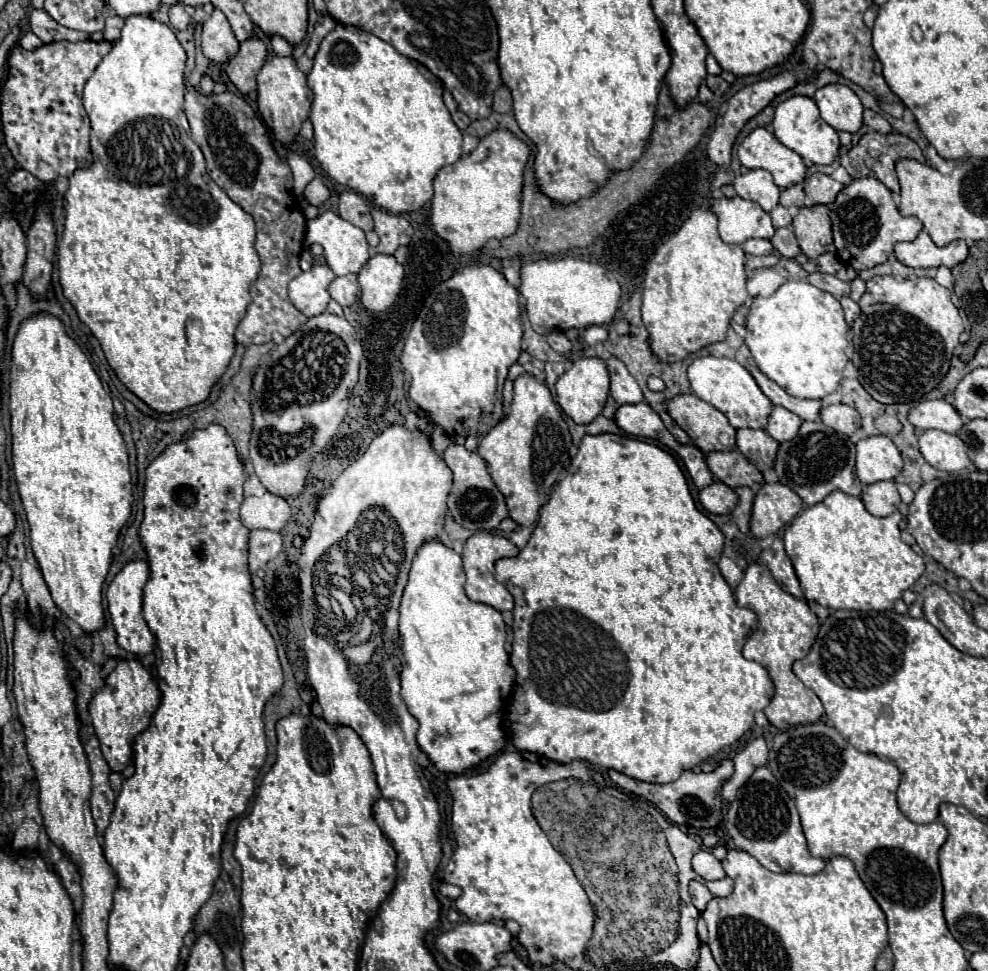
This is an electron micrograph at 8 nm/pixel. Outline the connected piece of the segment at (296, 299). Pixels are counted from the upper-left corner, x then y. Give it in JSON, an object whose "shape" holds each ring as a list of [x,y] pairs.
{"shape":[[[312,266],[308,272],[302,272],[290,282],[290,302],[306,316],[322,314],[330,302],[328,286],[334,278],[336,276],[328,266]]]}

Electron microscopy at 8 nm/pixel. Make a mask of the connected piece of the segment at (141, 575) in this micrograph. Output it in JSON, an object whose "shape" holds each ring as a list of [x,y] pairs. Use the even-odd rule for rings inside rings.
{"shape":[[[146,560],[130,562],[116,574],[116,578],[112,580],[112,584],[108,586],[108,592],[106,592],[108,612],[112,618],[114,630],[116,630],[116,642],[120,648],[132,652],[134,656],[144,656],[154,650],[154,636],[142,618],[142,588],[144,588],[146,580],[148,580]]]}

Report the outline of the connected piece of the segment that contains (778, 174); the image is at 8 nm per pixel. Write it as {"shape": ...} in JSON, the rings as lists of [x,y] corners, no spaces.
{"shape":[[[766,128],[752,130],[736,152],[742,166],[750,170],[768,170],[774,176],[774,184],[778,188],[790,188],[806,178],[806,166],[802,158],[794,150],[780,144]]]}

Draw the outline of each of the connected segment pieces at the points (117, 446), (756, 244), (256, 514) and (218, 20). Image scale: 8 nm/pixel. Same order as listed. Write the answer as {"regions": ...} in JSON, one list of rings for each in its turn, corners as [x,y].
{"regions":[[[[38,312],[38,314],[32,314],[30,318],[20,322],[20,328],[18,328],[14,344],[12,344],[10,414],[12,414],[12,466],[14,466],[20,498],[22,498],[24,510],[26,510],[26,518],[28,518],[28,524],[30,524],[30,538],[32,538],[34,556],[36,556],[36,560],[38,560],[38,564],[42,568],[44,580],[46,580],[46,584],[50,588],[50,594],[52,594],[52,600],[56,602],[56,606],[66,610],[66,616],[72,618],[74,622],[78,622],[84,632],[94,632],[94,630],[102,628],[102,624],[104,624],[102,582],[104,582],[106,572],[110,568],[112,548],[118,542],[120,528],[126,524],[126,520],[130,518],[130,512],[132,512],[132,484],[130,484],[130,470],[128,470],[128,452],[126,452],[122,434],[120,434],[120,430],[114,424],[112,398],[102,388],[102,382],[100,382],[98,374],[94,372],[92,364],[88,362],[88,358],[84,356],[80,346],[68,336],[62,320],[52,316],[52,314]]],[[[752,238],[752,240],[746,240],[744,242],[744,252],[746,254],[754,254],[754,256],[764,256],[764,254],[770,254],[774,248],[770,244],[770,240],[758,240],[758,238]]],[[[264,492],[264,496],[250,496],[244,498],[240,508],[240,518],[246,528],[266,528],[280,532],[288,518],[290,518],[290,506],[284,498]]],[[[214,10],[202,26],[202,52],[218,64],[228,62],[238,52],[238,40],[222,10]]]]}

